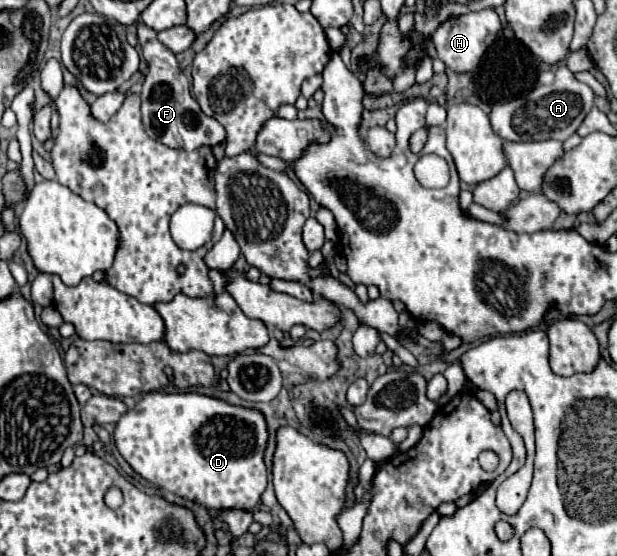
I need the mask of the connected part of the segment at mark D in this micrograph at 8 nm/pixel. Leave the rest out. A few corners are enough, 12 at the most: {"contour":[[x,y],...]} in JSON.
{"contour":[[150,392],[118,420],[122,458],[212,510],[266,488],[258,410]]}

